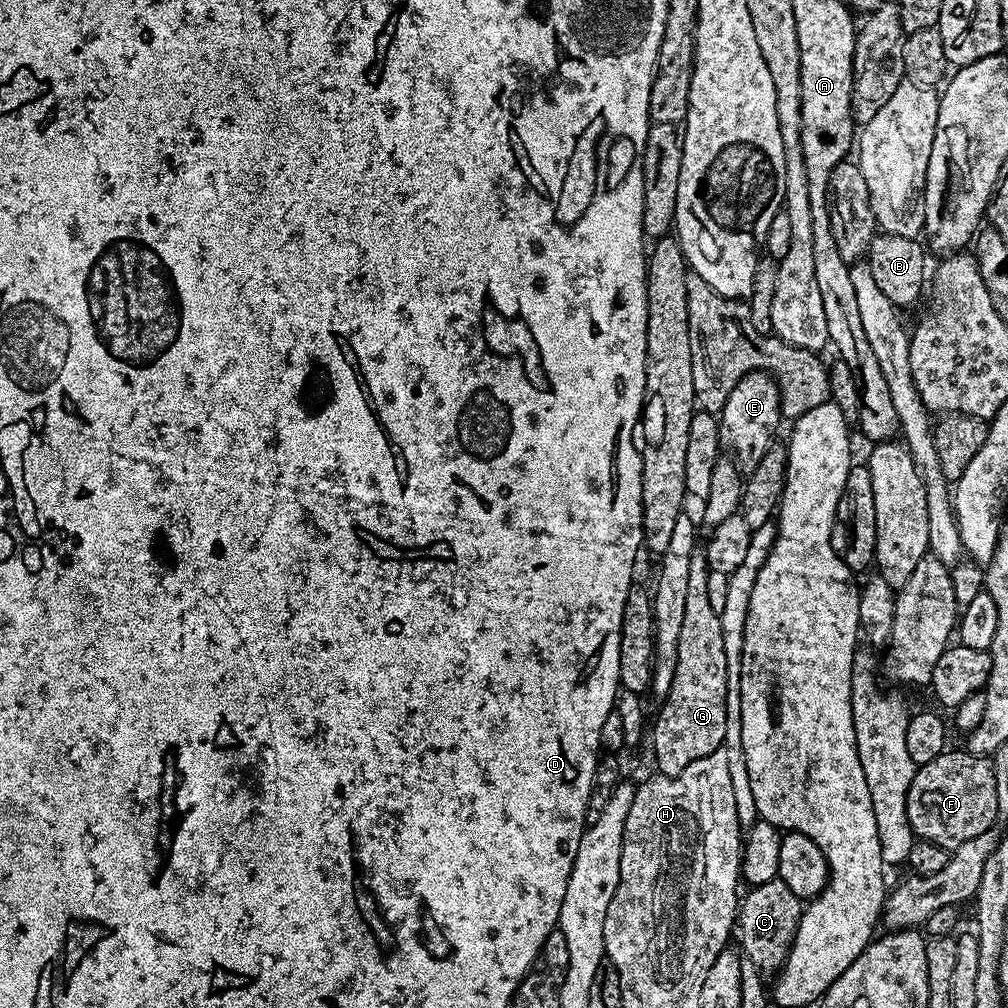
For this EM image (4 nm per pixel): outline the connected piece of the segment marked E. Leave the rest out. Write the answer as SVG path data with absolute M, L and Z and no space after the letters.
M764 370L747 372L738 382L738 386L730 392L730 398L724 403L724 411L719 413L718 419L722 429L722 440L725 445L736 448L734 456L745 469L751 470L758 466L758 462L766 454L766 450L772 447L774 437L772 431L779 426L782 421L780 411L780 390L781 385L775 379L771 380L769 373Z

